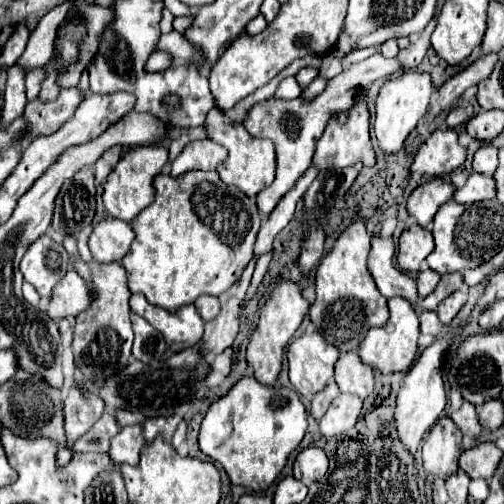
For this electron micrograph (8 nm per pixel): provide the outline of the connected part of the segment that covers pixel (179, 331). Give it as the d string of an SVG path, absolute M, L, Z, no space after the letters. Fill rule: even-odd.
M133 294L129 304L135 314L143 316L153 328L157 328L163 334L171 352L181 352L197 344L203 336L205 322L201 320L193 304L181 306L177 312L169 312L165 308L149 304L141 294Z

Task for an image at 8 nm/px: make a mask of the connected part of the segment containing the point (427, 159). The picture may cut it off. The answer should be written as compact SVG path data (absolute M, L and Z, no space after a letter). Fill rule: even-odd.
M435 130L415 154L411 172L441 176L465 162L465 148L457 140L457 130Z

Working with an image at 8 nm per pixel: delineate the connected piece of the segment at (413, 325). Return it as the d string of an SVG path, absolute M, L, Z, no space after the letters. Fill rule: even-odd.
M389 298L387 300L391 318L381 328L371 328L361 342L359 354L365 364L379 364L379 372L407 372L417 358L417 338L419 338L419 316L409 300L405 298Z

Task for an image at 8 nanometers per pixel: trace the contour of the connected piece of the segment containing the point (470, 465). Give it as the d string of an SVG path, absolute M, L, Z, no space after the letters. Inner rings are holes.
M483 442L475 448L469 448L461 454L459 458L459 466L467 472L467 476L471 478L485 478L489 480L493 476L493 472L497 470L497 464L501 462L503 452L491 444L491 442Z

